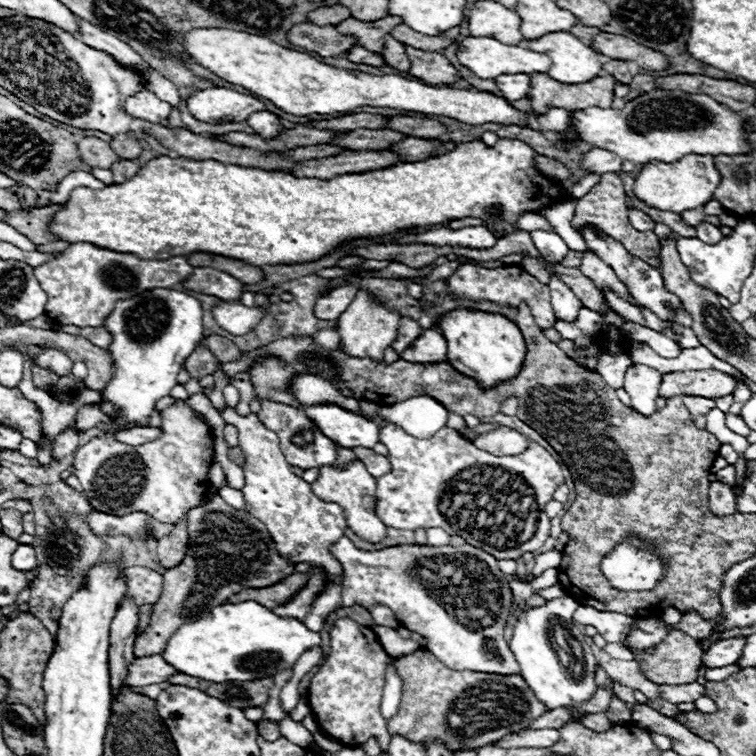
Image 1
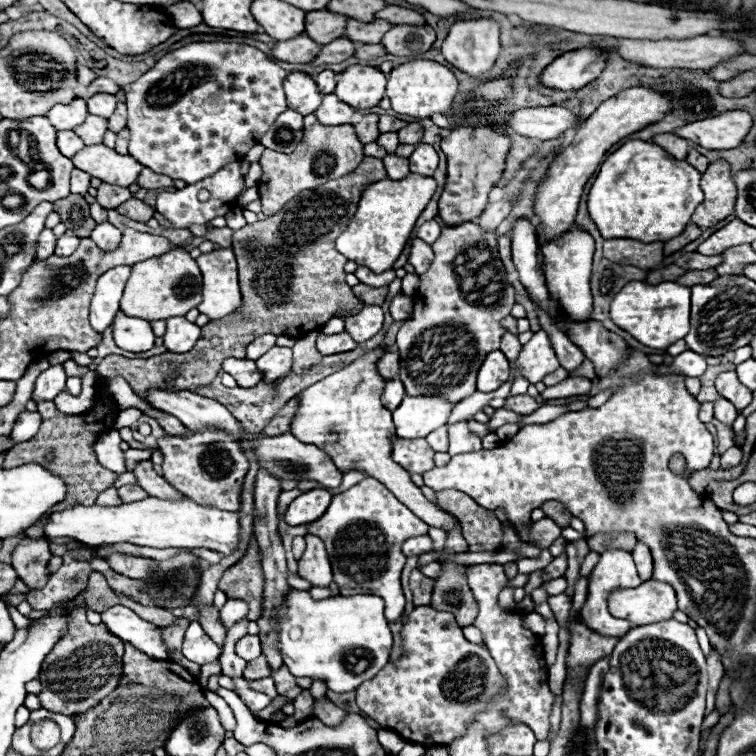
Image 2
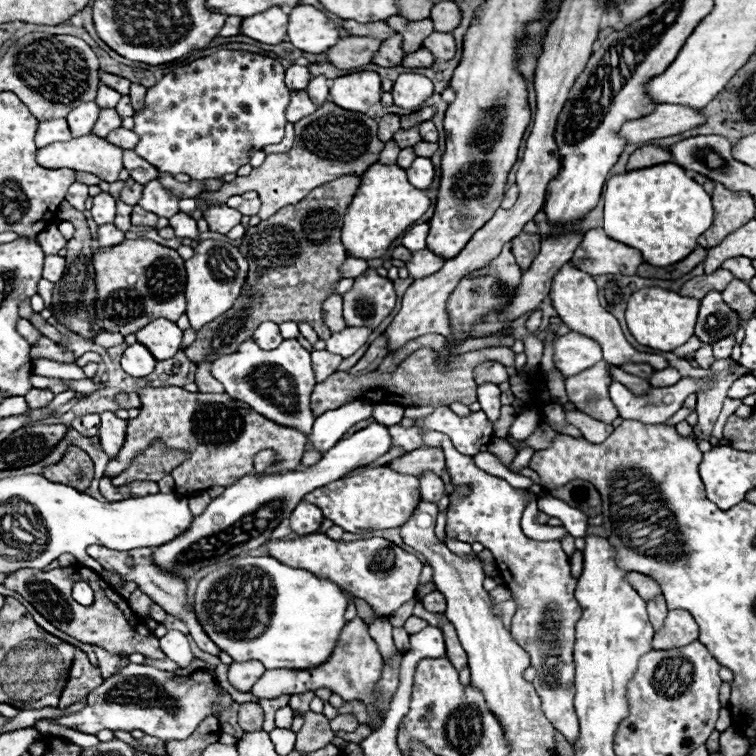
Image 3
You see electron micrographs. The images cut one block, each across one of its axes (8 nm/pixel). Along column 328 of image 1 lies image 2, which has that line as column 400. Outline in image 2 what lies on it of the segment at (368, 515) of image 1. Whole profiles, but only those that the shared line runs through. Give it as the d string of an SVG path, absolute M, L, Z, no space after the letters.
M386 346L374 348L342 368L326 376L324 380L308 386L300 394L300 410L292 420L292 434L304 444L316 444L322 448L338 466L340 472L358 470L366 476L380 480L402 504L406 504L420 520L428 526L442 528L444 532L452 532L456 528L456 518L448 512L440 510L436 504L424 498L422 490L410 480L408 472L400 468L392 460L392 436L394 436L394 422L392 412L386 410L380 402L380 392L384 390L384 378L380 376L376 364L378 358L384 356Z

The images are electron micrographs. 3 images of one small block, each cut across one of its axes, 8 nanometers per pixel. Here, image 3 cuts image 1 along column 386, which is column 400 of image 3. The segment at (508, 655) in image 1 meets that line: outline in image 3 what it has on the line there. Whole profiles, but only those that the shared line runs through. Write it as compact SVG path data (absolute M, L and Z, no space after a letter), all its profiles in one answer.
M308 534L288 542L270 540L266 550L282 564L288 564L292 568L304 568L314 576L332 580L356 598L366 600L372 610L382 618L392 616L402 604L416 596L416 586L422 572L422 562L414 554L408 554L386 538L376 536L356 542L334 542L324 534Z

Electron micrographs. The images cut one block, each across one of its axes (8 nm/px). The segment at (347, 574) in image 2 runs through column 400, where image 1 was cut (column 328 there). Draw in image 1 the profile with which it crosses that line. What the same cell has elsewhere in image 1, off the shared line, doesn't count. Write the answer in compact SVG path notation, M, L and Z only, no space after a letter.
M226 406L222 418L226 424L234 424L238 428L240 448L244 452L244 466L242 468L244 468L246 484L242 488L242 494L244 494L246 510L254 518L262 520L262 524L266 524L270 536L276 542L280 556L286 556L286 558L294 560L296 564L310 562L312 566L322 566L332 578L332 584L328 586L328 590L324 594L318 596L318 600L314 602L314 606L306 618L306 626L312 632L320 632L322 618L326 618L332 610L336 610L338 602L340 602L344 572L342 572L342 566L338 564L338 560L334 560L334 556L330 556L328 548L338 538L342 538L344 530L348 528L344 512L338 504L330 504L330 502L324 502L318 496L314 496L310 484L292 474L290 464L286 462L282 450L280 450L278 434L268 430L258 420L256 414L242 418L234 412L234 408Z

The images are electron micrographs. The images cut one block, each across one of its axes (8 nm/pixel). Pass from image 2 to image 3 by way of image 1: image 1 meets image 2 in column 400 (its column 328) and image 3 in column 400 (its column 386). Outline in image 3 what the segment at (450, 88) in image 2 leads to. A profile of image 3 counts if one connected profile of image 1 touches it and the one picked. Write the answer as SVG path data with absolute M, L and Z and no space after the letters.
M400 74L394 82L392 96L400 108L418 108L432 96L432 82L422 74Z

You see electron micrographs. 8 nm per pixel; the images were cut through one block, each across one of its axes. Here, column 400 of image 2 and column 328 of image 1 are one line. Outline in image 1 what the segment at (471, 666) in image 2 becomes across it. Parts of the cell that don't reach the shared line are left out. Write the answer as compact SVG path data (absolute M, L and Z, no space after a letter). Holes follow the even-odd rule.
M338 618L330 630L330 656L322 668L312 676L308 687L308 704L318 728L346 746L358 746L376 738L380 750L388 750L390 734L386 720L380 714L384 668L388 654L384 652L372 628L360 626L350 618ZM366 632L366 634L364 634Z

